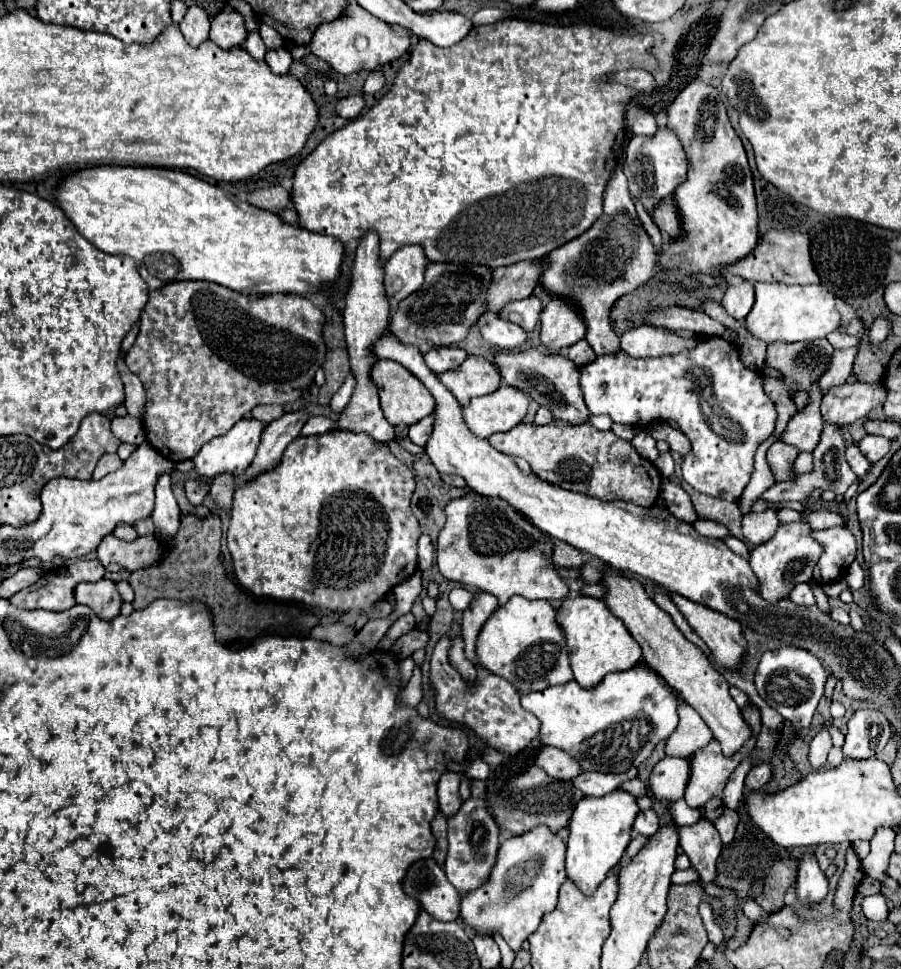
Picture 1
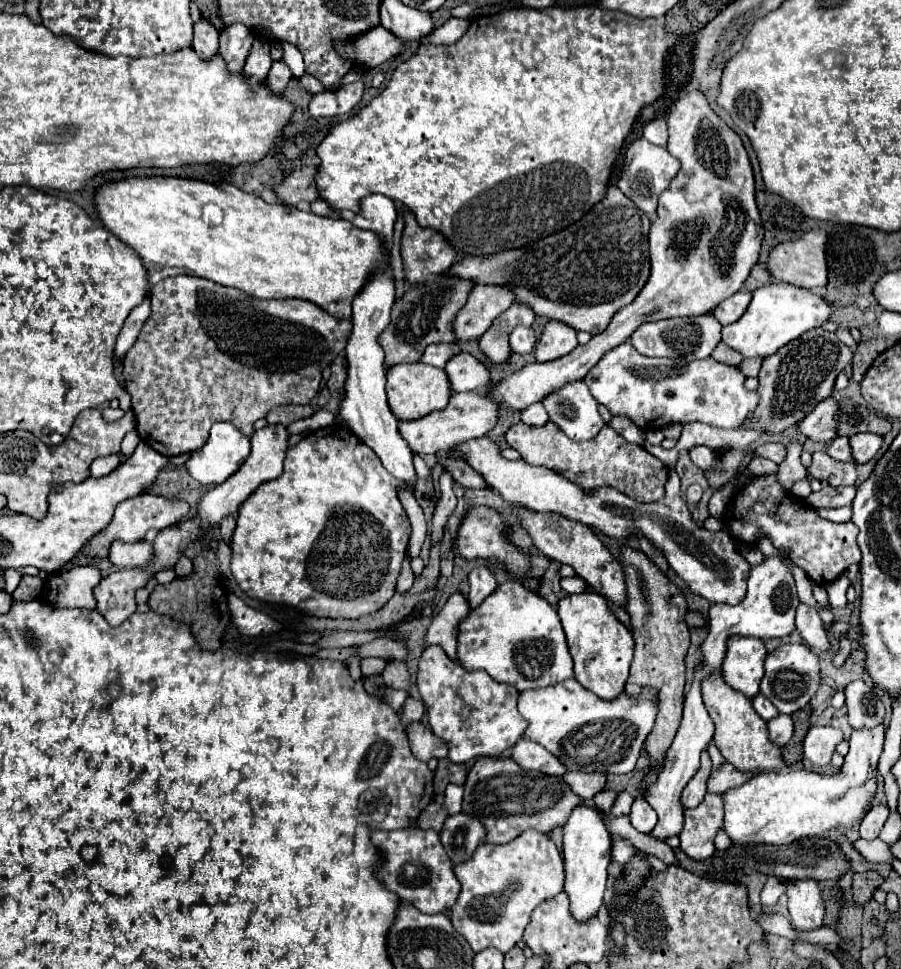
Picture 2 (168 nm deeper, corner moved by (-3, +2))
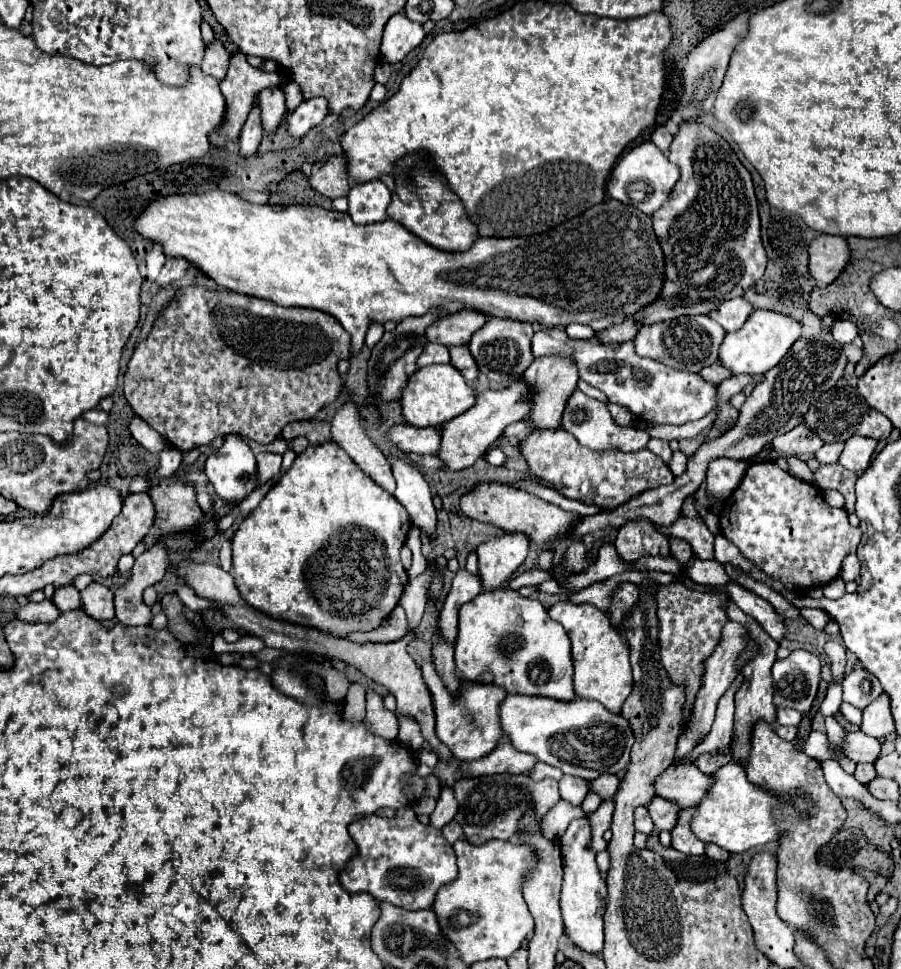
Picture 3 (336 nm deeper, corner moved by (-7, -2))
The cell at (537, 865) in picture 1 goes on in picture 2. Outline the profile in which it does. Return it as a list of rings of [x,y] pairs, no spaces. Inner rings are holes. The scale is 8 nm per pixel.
[[[535,830],[523,832],[509,844],[479,844],[473,856],[455,864],[453,870],[455,876],[459,876],[461,892],[451,908],[451,922],[453,928],[467,938],[473,952],[489,946],[501,952],[511,950],[523,938],[533,908],[563,888],[561,852],[551,838]]]

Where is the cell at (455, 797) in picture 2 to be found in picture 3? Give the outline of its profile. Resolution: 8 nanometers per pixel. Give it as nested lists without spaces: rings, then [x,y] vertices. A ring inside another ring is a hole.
[[[443,786],[437,800],[437,808],[431,814],[431,826],[443,828],[445,824],[449,824],[455,818],[457,808],[459,808],[459,802],[455,800],[455,792],[451,792],[451,786]]]

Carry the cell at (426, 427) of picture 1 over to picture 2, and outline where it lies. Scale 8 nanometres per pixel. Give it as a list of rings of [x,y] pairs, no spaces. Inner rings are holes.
[[[475,390],[475,392],[463,392],[463,394],[453,394],[451,402],[445,410],[431,412],[419,420],[411,422],[399,422],[399,434],[405,438],[409,448],[415,454],[437,454],[437,452],[447,452],[455,448],[457,444],[463,444],[473,438],[485,436],[497,422],[497,408],[493,400],[487,400],[487,390]]]

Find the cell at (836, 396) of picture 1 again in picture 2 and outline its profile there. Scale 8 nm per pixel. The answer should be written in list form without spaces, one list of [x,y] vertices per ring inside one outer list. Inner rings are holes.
[[[827,398],[823,400],[823,404],[817,404],[817,408],[799,422],[799,432],[813,442],[833,440],[835,438],[835,400]]]

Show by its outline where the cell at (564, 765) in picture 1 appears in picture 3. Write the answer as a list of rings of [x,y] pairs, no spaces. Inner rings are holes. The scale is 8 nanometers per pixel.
[[[507,736],[497,744],[497,748],[487,754],[481,760],[473,760],[473,762],[465,762],[463,764],[463,772],[465,776],[491,776],[491,774],[525,774],[529,772],[529,768],[533,768],[537,764],[537,756],[519,752],[511,740],[507,740]]]

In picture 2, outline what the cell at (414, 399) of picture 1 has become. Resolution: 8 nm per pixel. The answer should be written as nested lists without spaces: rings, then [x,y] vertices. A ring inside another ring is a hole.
[[[421,362],[415,364],[395,364],[387,370],[387,398],[393,414],[399,420],[417,420],[429,412],[443,410],[451,398],[451,384],[443,368],[427,366]]]

